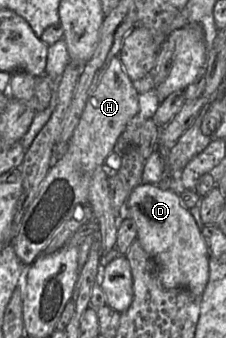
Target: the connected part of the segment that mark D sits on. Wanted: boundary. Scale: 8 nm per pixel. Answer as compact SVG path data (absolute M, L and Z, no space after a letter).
M142 183L129 195L123 217L135 222L137 239L155 262L159 281L165 289L185 288L195 296L203 295L209 279L209 249L200 228L190 210L183 205L179 194L161 189L156 184Z

